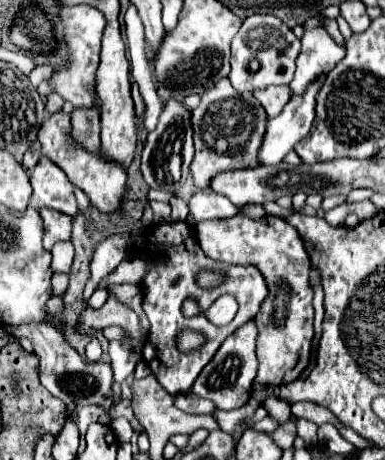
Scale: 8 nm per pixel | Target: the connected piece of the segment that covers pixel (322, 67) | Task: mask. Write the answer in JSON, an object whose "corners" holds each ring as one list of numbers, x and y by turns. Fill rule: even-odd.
{"corners":[[325,28,305,30,301,44,303,48,297,58,295,78,289,84,293,94,305,92,307,84,315,80,315,76,333,70,335,64,345,56,345,46,337,46]]}

